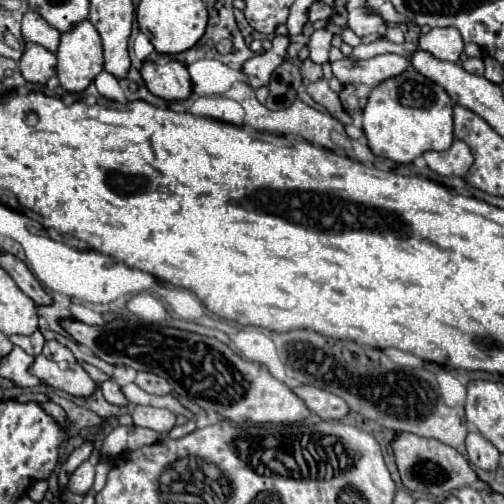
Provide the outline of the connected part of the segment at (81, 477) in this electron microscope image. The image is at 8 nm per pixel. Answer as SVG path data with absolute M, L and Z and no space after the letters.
M85 461L73 471L67 489L71 493L85 495L93 487L93 479L95 479L95 467L93 467L91 461Z

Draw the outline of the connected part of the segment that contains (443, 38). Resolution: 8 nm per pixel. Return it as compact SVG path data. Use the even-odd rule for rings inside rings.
M437 27L431 29L427 35L421 35L419 47L443 61L459 61L465 43L455 27Z

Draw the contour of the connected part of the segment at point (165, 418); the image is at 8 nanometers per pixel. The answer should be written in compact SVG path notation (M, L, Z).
M137 405L135 411L131 413L133 423L137 427L147 427L153 431L171 431L175 427L175 415L171 411L165 409L157 409L157 407L141 407Z

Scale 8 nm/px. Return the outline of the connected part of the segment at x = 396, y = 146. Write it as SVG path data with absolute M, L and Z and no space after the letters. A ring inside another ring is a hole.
M413 67L397 77L385 79L371 89L367 105L363 109L363 133L369 141L369 149L377 157L385 157L395 163L411 163L425 151L445 151L453 143L453 103L443 87L417 73Z

